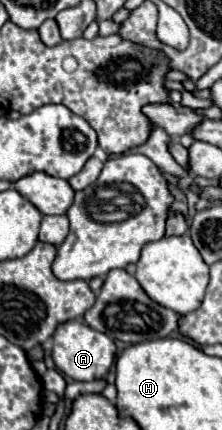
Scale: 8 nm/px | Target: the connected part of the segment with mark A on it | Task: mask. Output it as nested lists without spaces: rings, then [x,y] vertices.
[[[72,320],[72,322],[60,324],[56,328],[52,358],[54,358],[56,368],[60,372],[64,372],[66,376],[70,376],[72,380],[90,382],[90,380],[104,378],[108,374],[108,370],[112,368],[114,358],[116,358],[116,344],[106,334],[86,326],[86,322]]]

